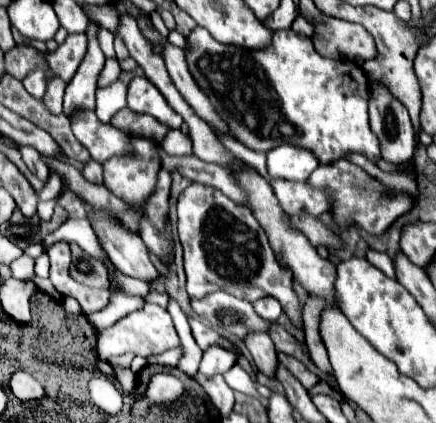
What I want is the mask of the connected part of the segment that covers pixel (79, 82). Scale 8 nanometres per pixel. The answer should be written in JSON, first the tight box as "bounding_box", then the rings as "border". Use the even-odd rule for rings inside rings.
{"bounding_box":[64,18,106,116],"border":[[[90,18],[88,28],[86,28],[88,52],[86,52],[80,68],[76,70],[74,78],[68,82],[66,94],[64,94],[64,114],[66,116],[72,116],[72,112],[76,108],[94,110],[96,80],[98,80],[98,74],[104,68],[104,60],[106,60],[102,50],[100,50],[100,44],[98,44],[98,36],[96,36],[98,28],[100,28],[100,22]]]}

